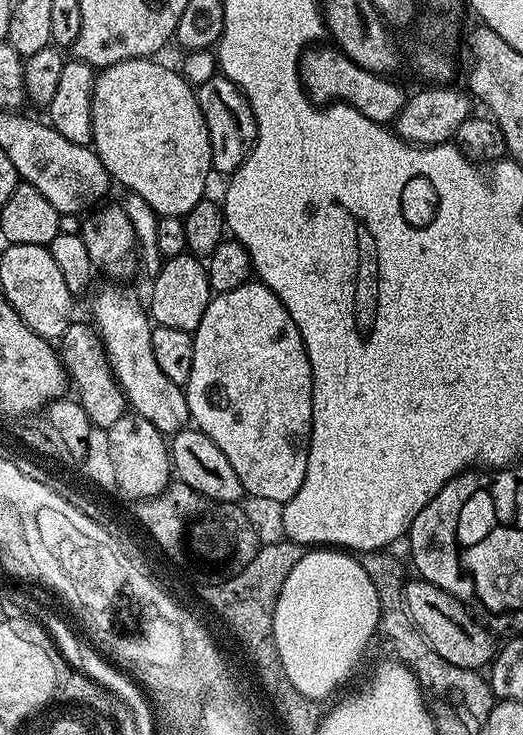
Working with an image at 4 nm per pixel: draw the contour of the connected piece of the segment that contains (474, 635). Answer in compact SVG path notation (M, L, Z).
M419 578L409 579L404 586L404 608L433 650L446 662L459 668L484 670L495 660L497 637L476 619L461 600L446 590Z

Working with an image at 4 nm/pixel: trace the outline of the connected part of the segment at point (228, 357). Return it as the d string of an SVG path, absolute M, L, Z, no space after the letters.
M249 282L238 286L238 290L213 295L202 322L192 333L192 341L194 363L184 388L191 423L214 438L214 446L230 458L230 466L234 466L234 474L238 474L249 497L284 505L298 494L302 478L306 478L312 437L312 367L294 318L265 284Z

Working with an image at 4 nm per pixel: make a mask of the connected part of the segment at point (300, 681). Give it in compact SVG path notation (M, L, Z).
M308 550L294 566L294 570L290 570L278 594L273 616L271 635L276 643L276 653L284 677L296 692L320 702L323 696L330 695L335 688L342 687L351 678L372 635L377 635L380 626L380 595L355 555L344 550Z

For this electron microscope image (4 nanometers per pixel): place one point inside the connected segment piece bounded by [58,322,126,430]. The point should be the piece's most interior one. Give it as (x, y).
(80, 349)

